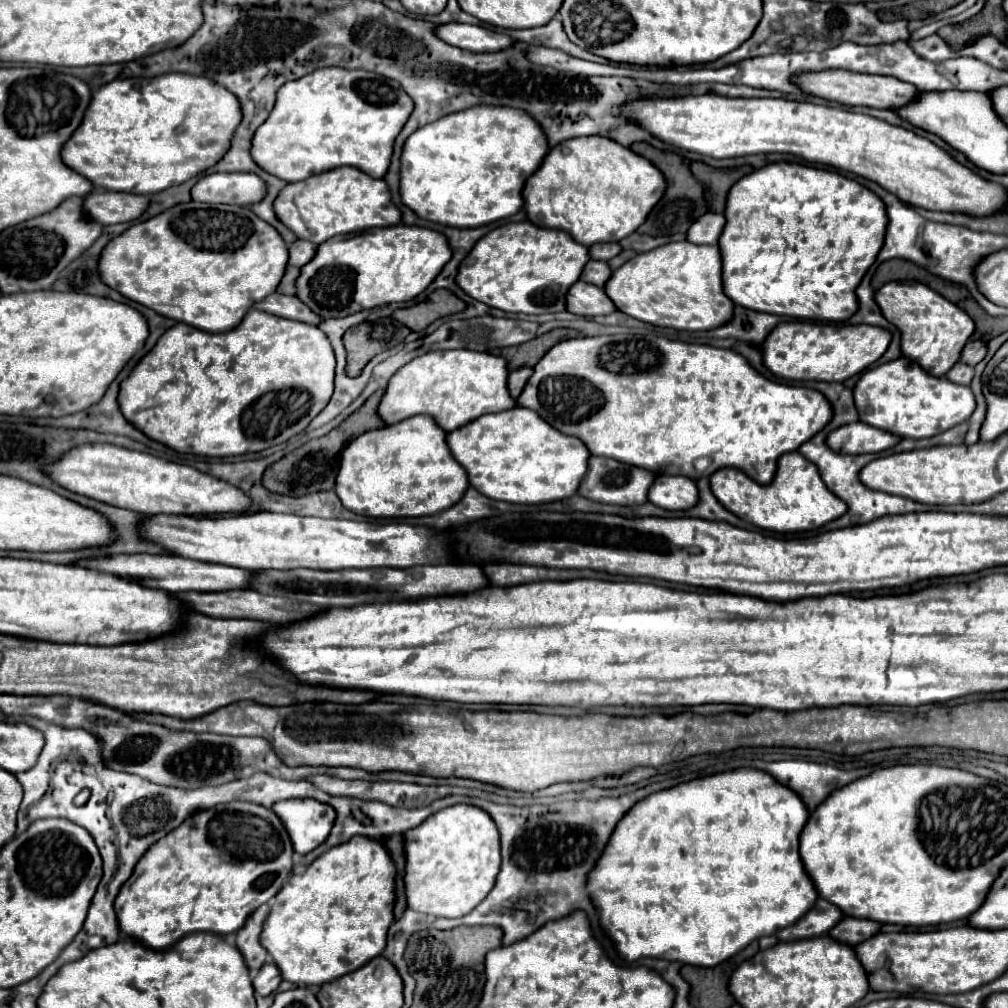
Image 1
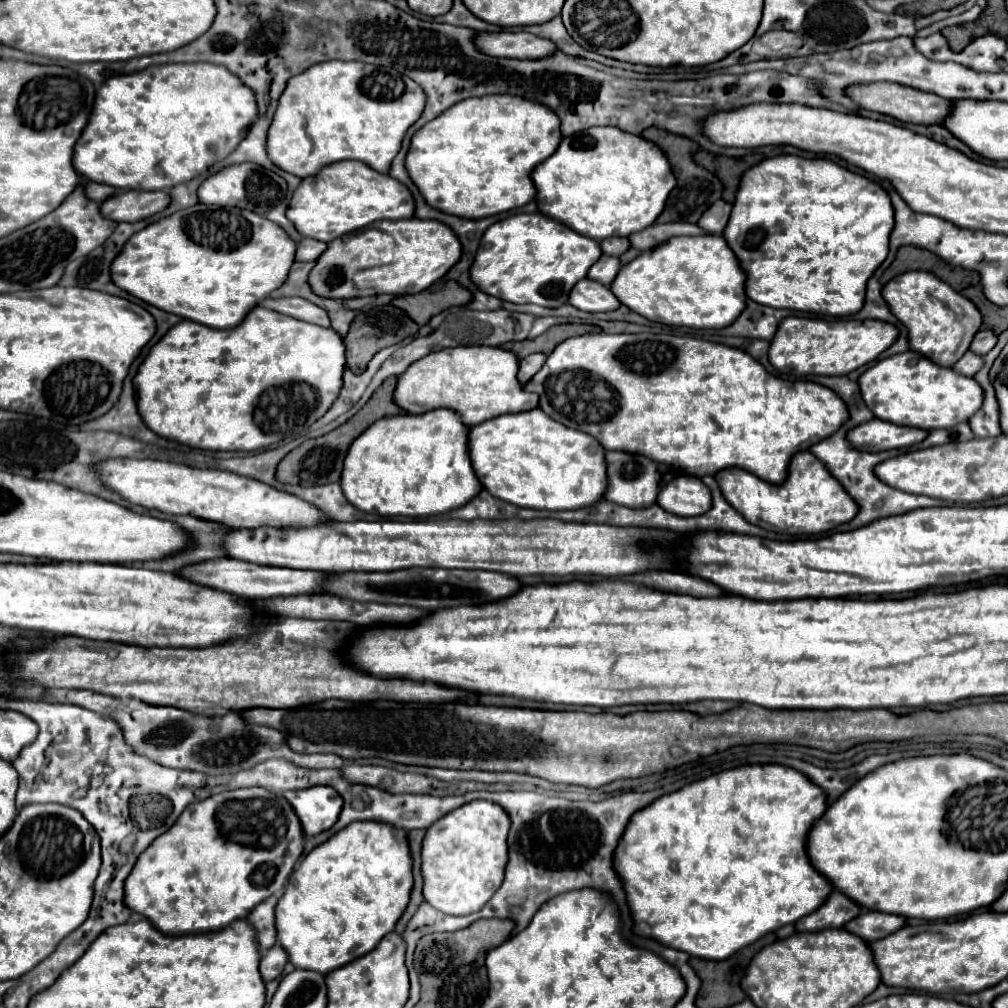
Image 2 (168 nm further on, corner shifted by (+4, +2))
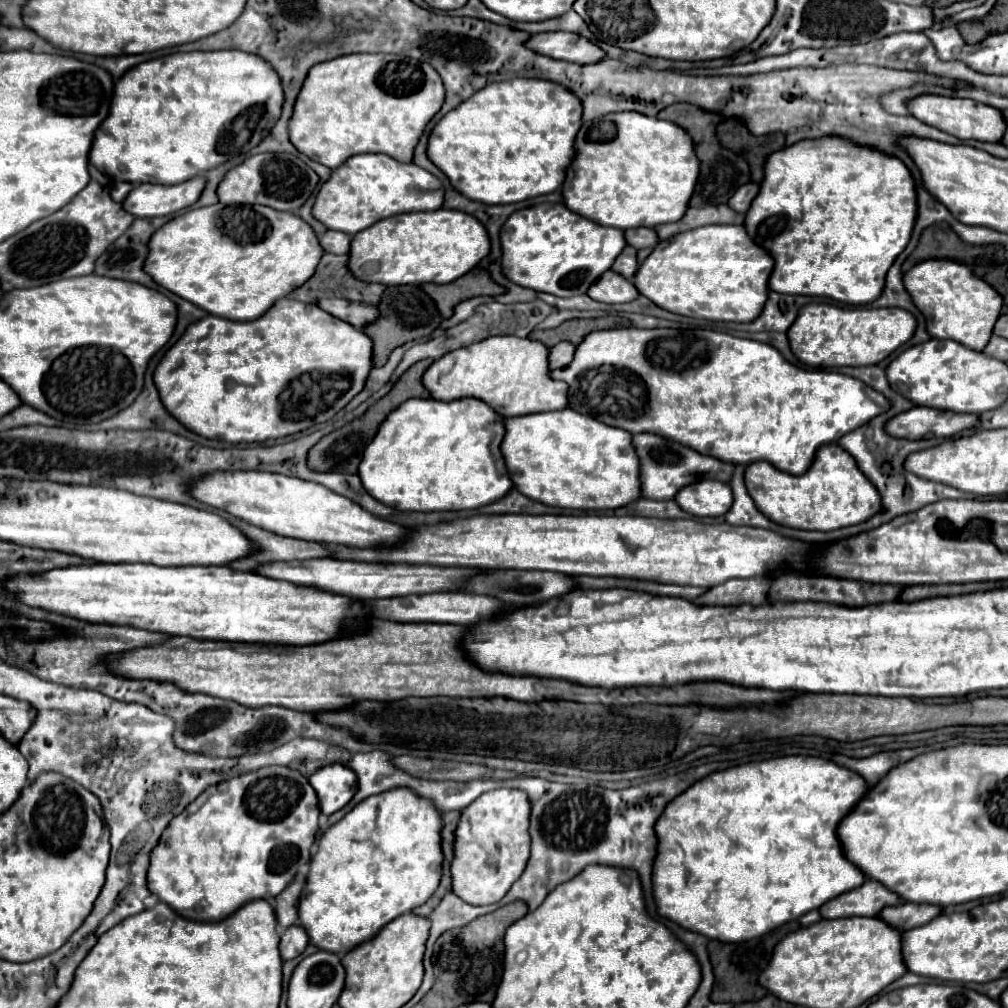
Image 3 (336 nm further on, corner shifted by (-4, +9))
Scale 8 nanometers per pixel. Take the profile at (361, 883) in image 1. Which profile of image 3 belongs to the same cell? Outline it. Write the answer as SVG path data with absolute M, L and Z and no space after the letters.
M392 788L376 796L368 796L356 804L340 822L330 826L312 856L302 904L298 908L300 924L310 934L310 942L320 950L348 952L360 942L378 934L382 926L394 918L422 906L438 888L442 878L442 812L430 798L418 798L412 788Z

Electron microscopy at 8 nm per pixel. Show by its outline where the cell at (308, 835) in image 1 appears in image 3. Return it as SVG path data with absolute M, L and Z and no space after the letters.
M328 764L310 776L310 784L318 792L320 810L324 814L332 814L346 806L356 794L356 782L354 770L344 764Z

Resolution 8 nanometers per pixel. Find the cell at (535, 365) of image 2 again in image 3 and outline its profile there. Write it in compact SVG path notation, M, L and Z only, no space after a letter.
M560 342L556 346L550 348L550 368L564 368L572 362L574 358L574 352L576 352L576 344L572 342Z

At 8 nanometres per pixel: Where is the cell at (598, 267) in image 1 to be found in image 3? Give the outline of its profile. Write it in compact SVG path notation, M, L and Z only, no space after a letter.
M626 246L626 248L622 250L622 254L616 258L616 262L612 264L612 270L614 270L614 272L618 272L618 274L622 274L624 278L632 280L632 278L634 278L634 274L636 274L636 270L638 270L638 262L636 262L636 248Z

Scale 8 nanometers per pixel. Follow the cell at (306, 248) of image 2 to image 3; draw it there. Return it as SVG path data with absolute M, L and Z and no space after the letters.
M328 230L326 234L320 236L320 244L322 244L324 252L334 252L334 254L348 254L350 240L352 238L348 234L334 232L334 230Z

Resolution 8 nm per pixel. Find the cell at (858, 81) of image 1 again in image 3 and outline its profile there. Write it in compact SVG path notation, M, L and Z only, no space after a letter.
M924 94L924 96L918 96L916 100L910 102L910 110L918 120L922 120L938 130L944 130L960 140L978 140L978 142L996 142L998 144L998 142L1002 142L1004 132L1006 132L1004 114L1000 110L990 108L990 106L982 106L974 100Z

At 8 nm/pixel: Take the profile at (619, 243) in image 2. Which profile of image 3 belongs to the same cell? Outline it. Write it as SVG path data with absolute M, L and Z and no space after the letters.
M630 228L630 230L626 230L626 240L630 246L640 250L640 248L656 246L660 238L654 228Z

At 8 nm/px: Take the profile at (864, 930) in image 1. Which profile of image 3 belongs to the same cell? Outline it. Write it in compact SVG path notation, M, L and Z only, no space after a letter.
M904 902L900 906L888 906L882 910L880 918L900 930L910 930L916 926L922 926L942 914L942 906L926 906L926 904L914 904L914 902Z

